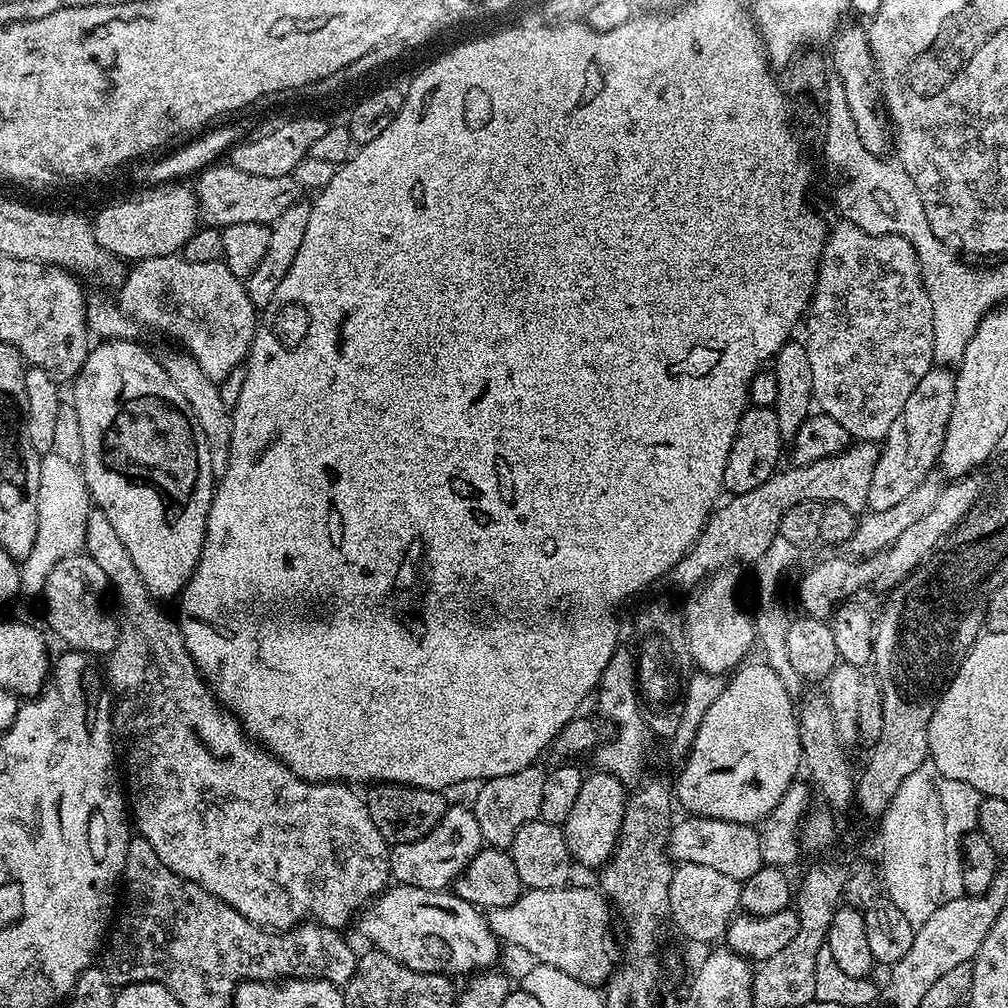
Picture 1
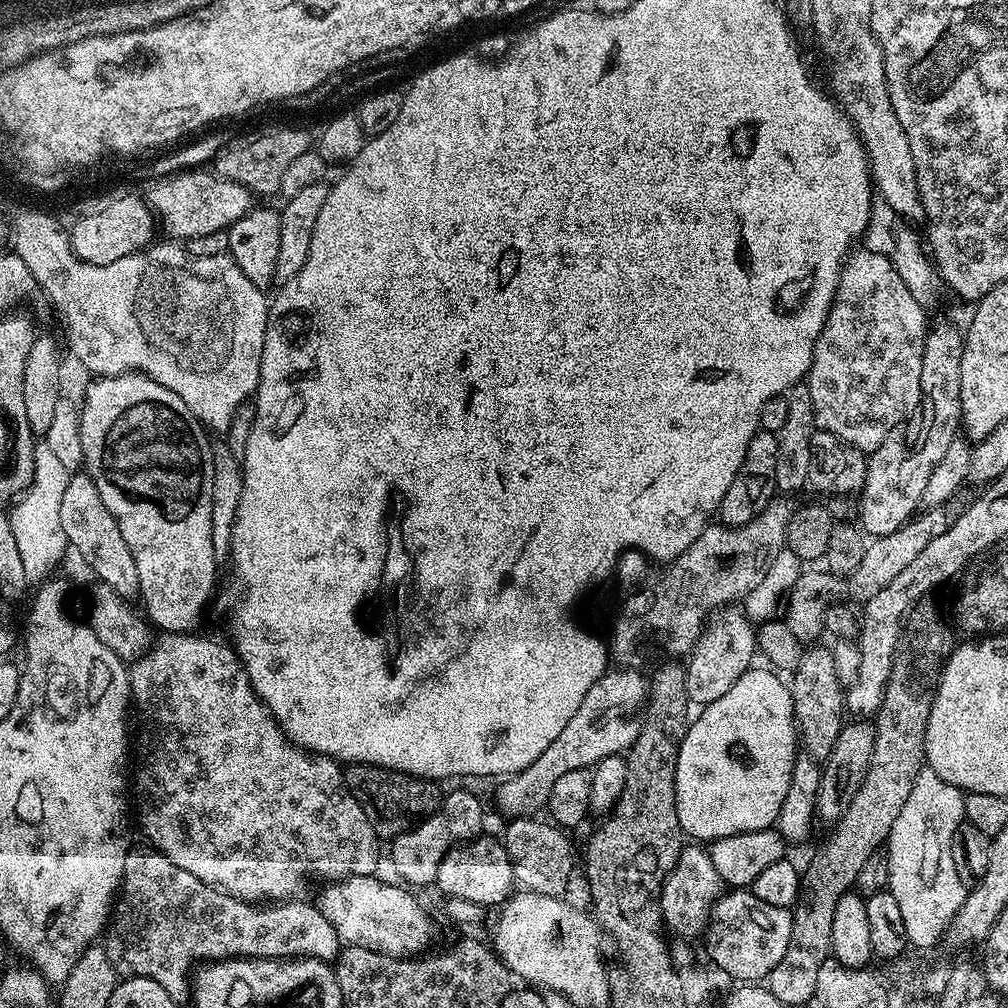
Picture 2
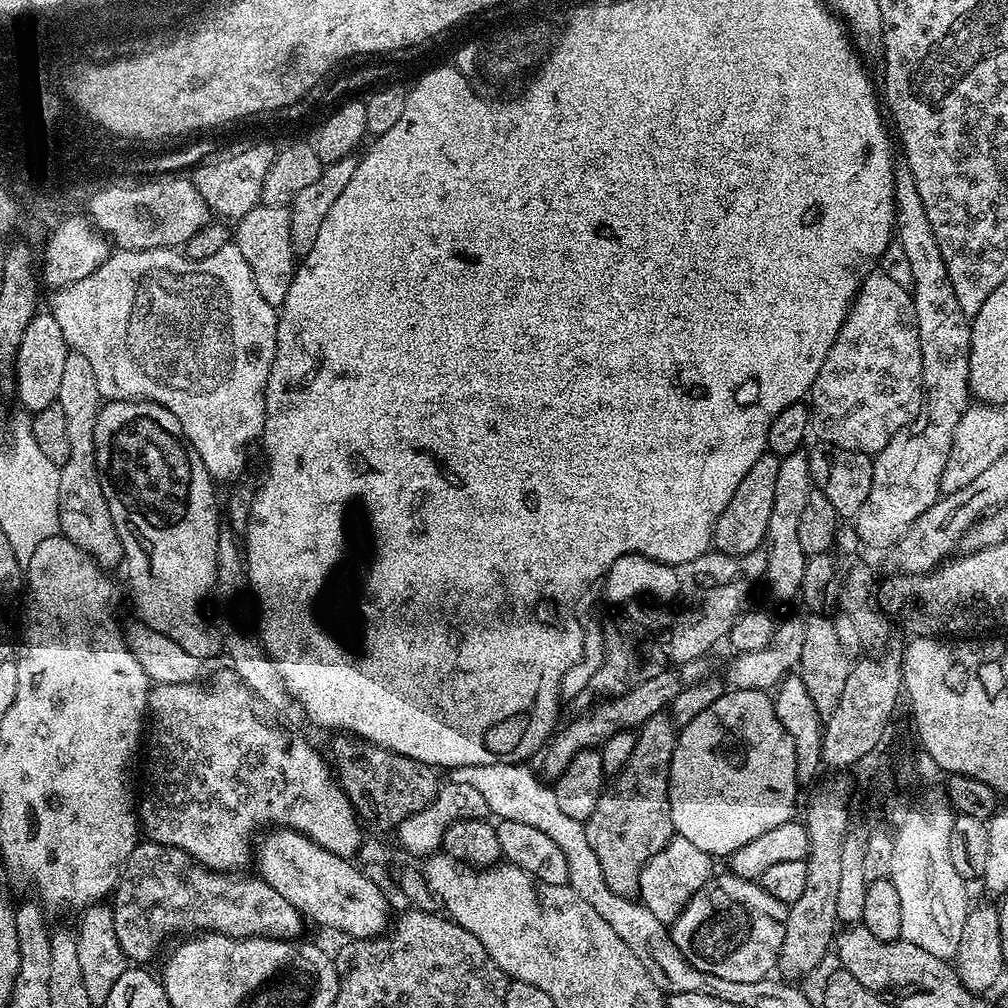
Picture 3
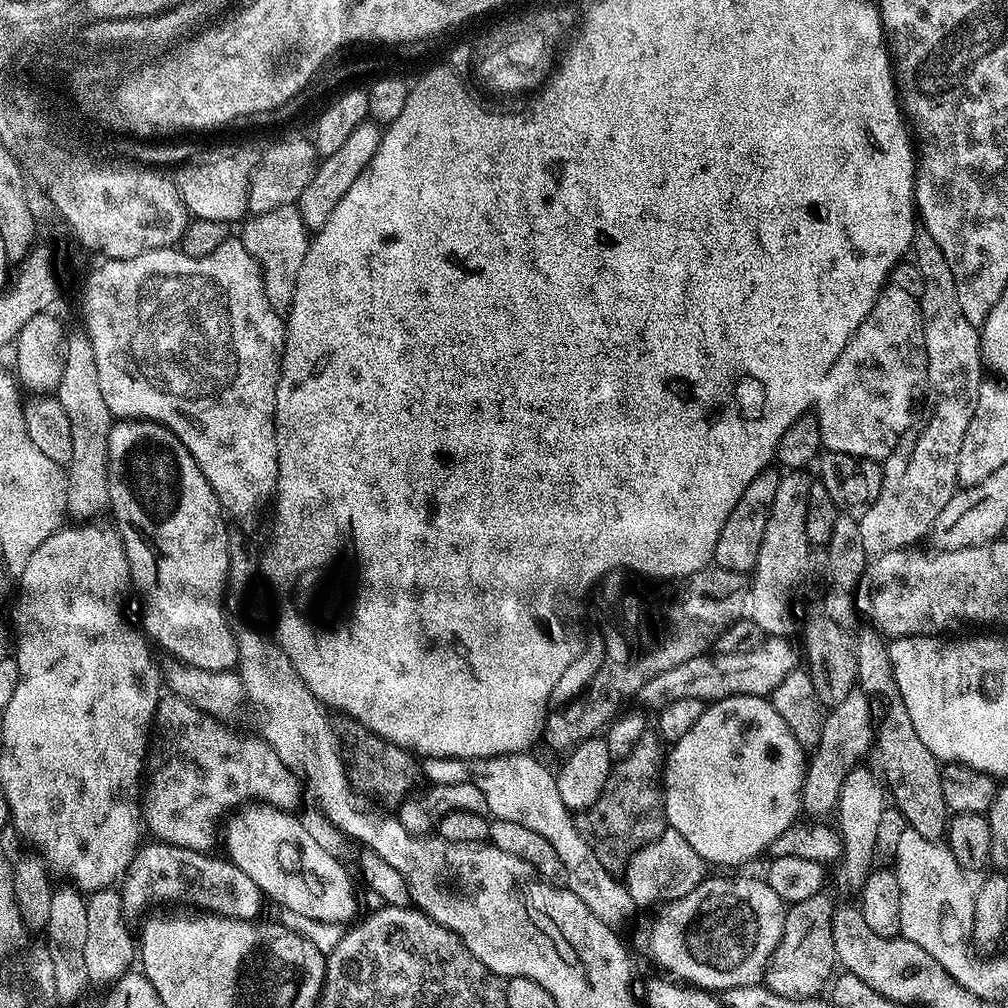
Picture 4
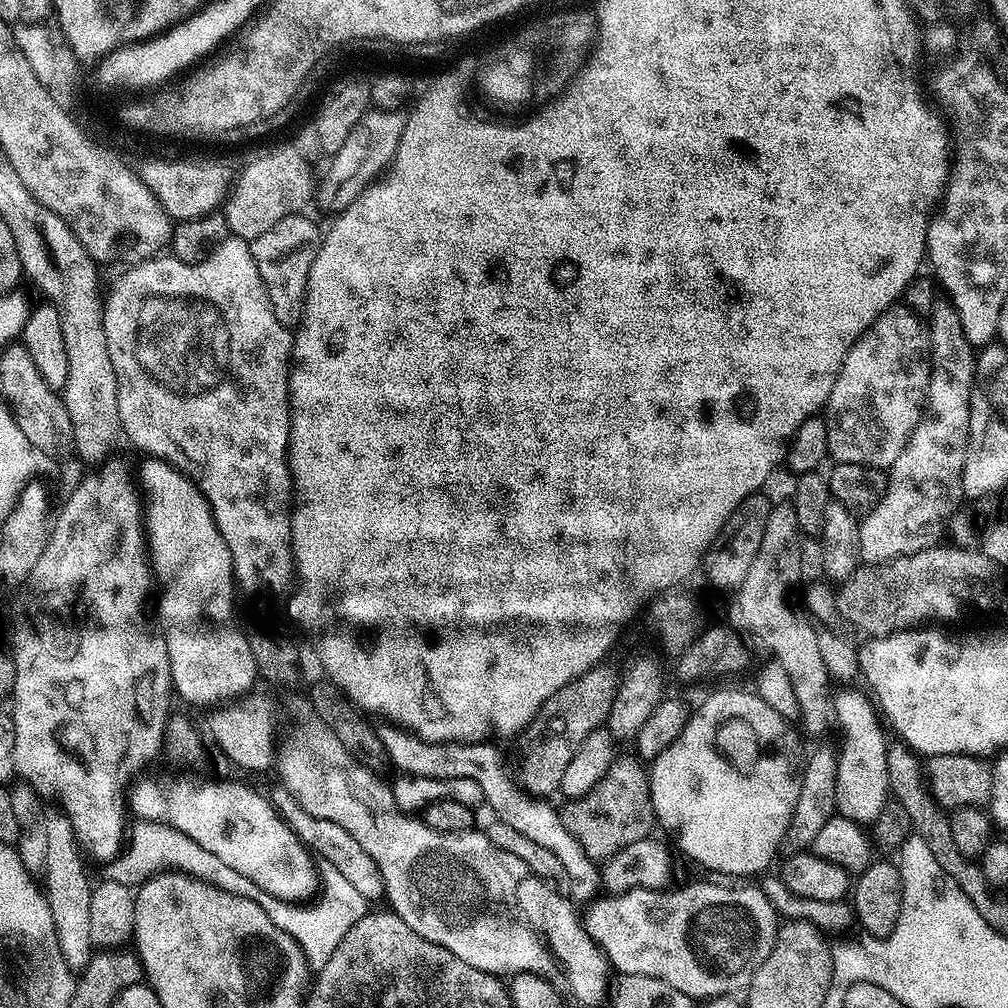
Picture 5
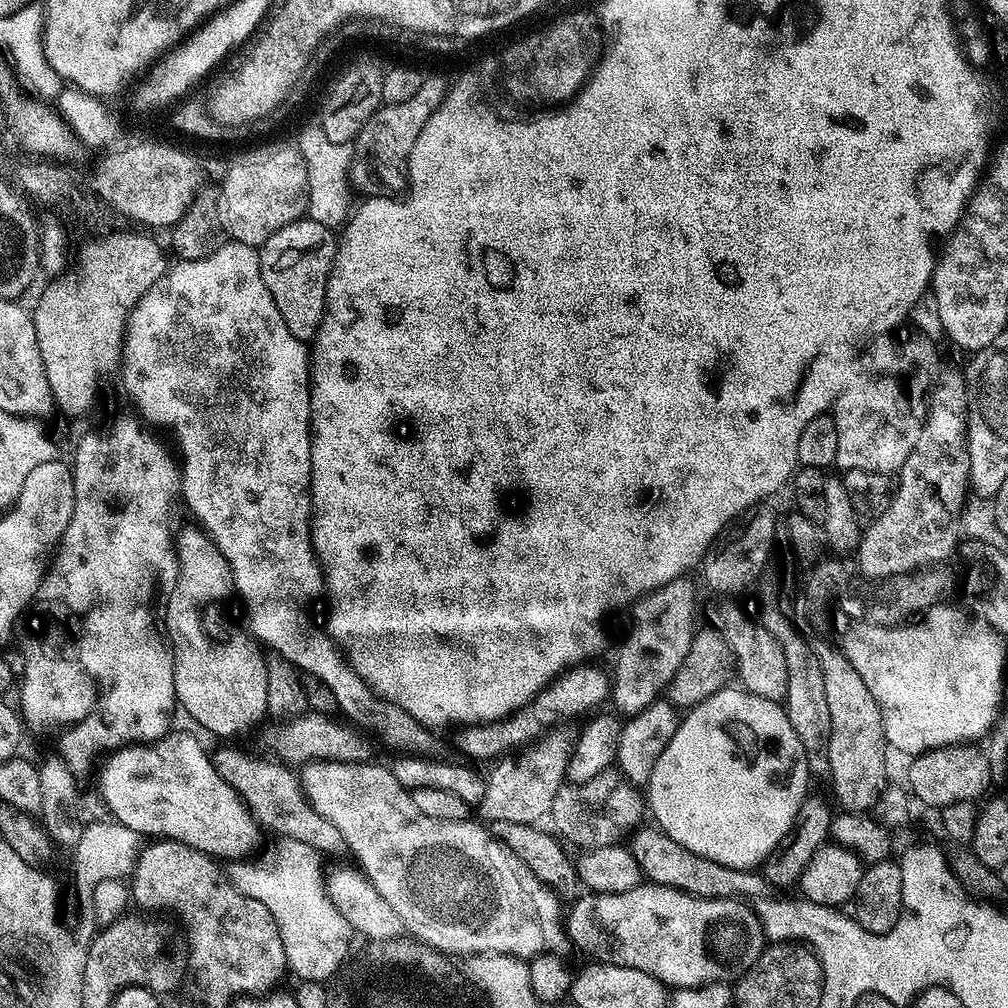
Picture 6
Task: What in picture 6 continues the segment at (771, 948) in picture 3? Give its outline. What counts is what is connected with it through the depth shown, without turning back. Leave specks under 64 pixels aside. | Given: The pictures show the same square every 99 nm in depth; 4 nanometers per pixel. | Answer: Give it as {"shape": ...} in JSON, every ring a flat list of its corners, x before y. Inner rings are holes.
{"shape":[[641,882,635,888,618,894,593,892,583,895,577,895,571,901,572,909,569,912,567,909,566,936,569,936,588,958,601,964,630,966,634,970,642,970,661,984,672,988,695,988,699,984,724,980,731,968,738,967,744,959,747,961,753,955,752,939,755,938,756,932,758,936,758,922,749,909,747,912,744,906,746,904,739,899,714,900,692,896,666,885,649,882]]}

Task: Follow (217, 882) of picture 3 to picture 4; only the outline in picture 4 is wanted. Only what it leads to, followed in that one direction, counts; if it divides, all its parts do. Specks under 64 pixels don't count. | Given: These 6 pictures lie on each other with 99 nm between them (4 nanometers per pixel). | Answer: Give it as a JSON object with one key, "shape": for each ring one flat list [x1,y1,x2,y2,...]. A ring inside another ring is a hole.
{"shape":[[163,842,145,843,132,859,131,866,128,867,122,878,122,895,124,909,127,913,140,912,150,904,158,902,168,902,170,900,185,900,188,904,193,904,193,909,203,910,205,913,216,913,220,916,229,916,232,919,244,919,255,921,260,915,260,900,262,894,242,870,238,870,227,858,215,860,212,854,195,852,189,848,179,848,173,844]]}

